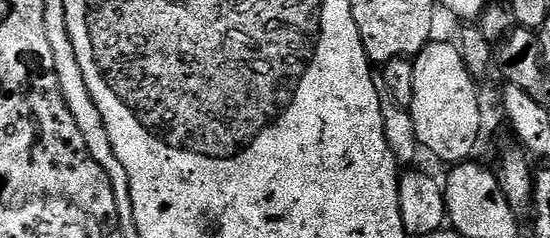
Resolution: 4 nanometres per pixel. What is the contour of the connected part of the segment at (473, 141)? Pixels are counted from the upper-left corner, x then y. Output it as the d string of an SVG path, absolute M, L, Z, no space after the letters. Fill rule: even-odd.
M432 40L413 59L412 104L409 106L419 147L431 150L445 164L475 157L478 133L484 130L484 106L478 103L476 79L464 64L461 49L450 42Z

